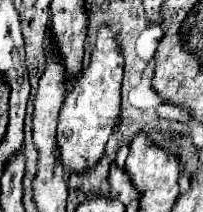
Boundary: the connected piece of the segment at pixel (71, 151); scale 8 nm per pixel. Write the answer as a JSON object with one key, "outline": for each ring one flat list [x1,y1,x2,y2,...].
{"outline":[[102,26,98,32,96,50,90,58,90,64,72,82,58,116,58,130,56,130,58,152,60,152,60,162,68,172,74,174,88,172,100,162,104,146,120,116,122,68,124,68,124,58,120,56,116,38,108,26]]}

